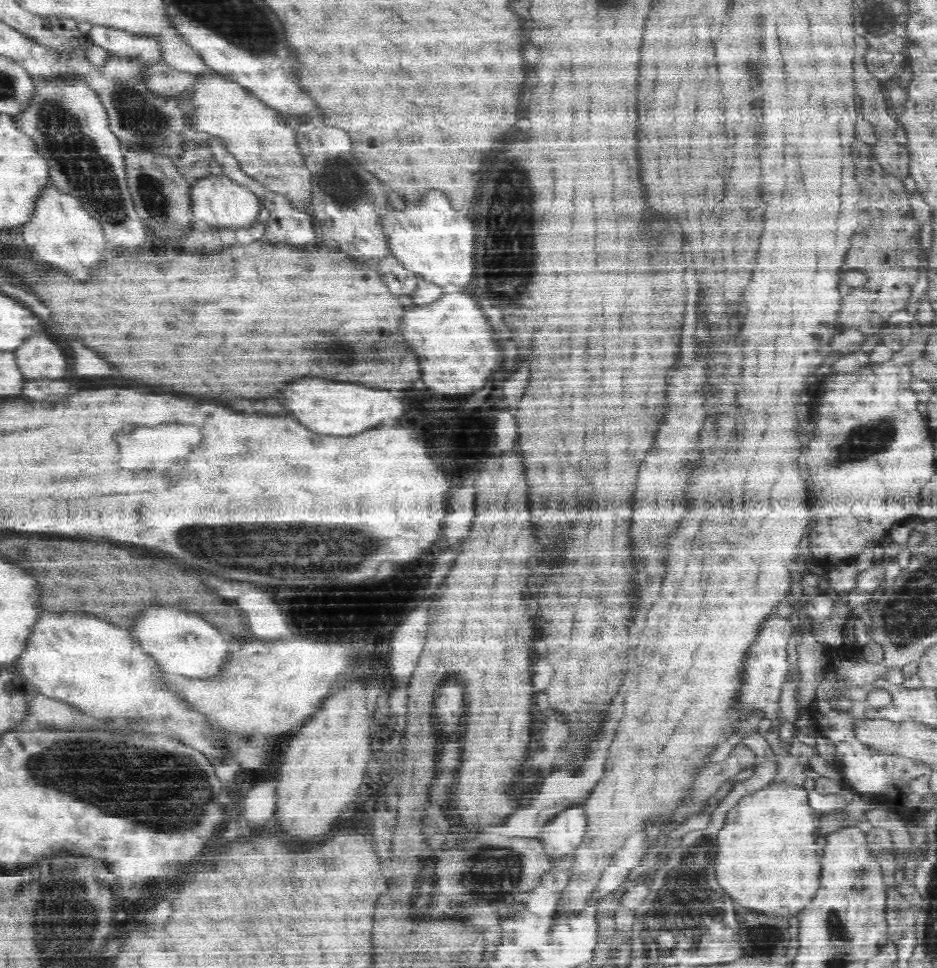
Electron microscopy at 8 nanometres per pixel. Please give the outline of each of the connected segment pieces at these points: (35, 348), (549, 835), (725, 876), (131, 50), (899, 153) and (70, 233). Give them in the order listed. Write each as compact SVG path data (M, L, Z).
M36 334L15 350L16 360L28 381L48 378L58 380L68 372L64 350L46 334Z
M570 808L560 812L556 818L552 818L548 824L540 830L540 842L544 844L546 854L552 862L560 862L562 856L572 854L572 850L578 846L574 842L582 842L586 830L586 818L580 808Z
M788 782L768 783L753 794L740 798L726 814L719 832L717 879L734 903L768 917L796 916L811 901L818 888L823 865L824 839L820 836L821 814L808 803L808 789Z
M93 24L89 35L99 47L124 58L133 56L141 62L154 64L163 60L162 45L158 35L132 34L127 30L103 24Z
M880 140L873 148L878 162L898 179L905 179L909 175L911 155L908 144L897 141Z
M55 186L45 190L40 202L36 202L36 216L32 217L32 222L28 221L20 228L34 254L44 262L52 262L52 266L62 270L68 278L80 278L80 282L90 280L92 268L106 260L106 240L101 224L91 217L78 199L62 194Z

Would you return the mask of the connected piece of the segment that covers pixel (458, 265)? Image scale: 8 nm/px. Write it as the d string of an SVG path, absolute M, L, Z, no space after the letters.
M432 190L424 200L426 202L420 206L408 206L406 210L394 210L392 214L386 214L384 226L388 230L392 254L408 270L424 276L430 282L440 286L464 286L474 276L476 226L468 216L452 208L452 202L444 192Z

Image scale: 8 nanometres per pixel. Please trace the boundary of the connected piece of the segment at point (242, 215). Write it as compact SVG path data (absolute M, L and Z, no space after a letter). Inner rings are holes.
M210 176L210 178L193 181L191 192L192 210L195 219L202 219L212 229L228 229L237 232L252 227L254 220L260 214L259 198L247 186L237 183L224 176Z

